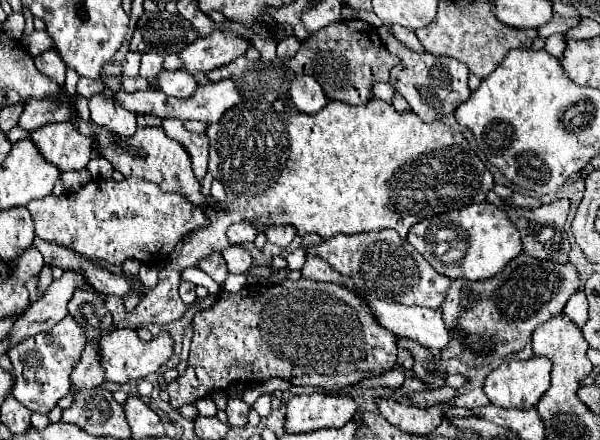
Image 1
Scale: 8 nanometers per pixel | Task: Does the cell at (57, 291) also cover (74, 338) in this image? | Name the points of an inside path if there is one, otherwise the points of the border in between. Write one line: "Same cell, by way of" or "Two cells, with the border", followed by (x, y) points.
Two cells, with the border (10, 348), (20, 346), (29, 337), (50, 331), (68, 314)

